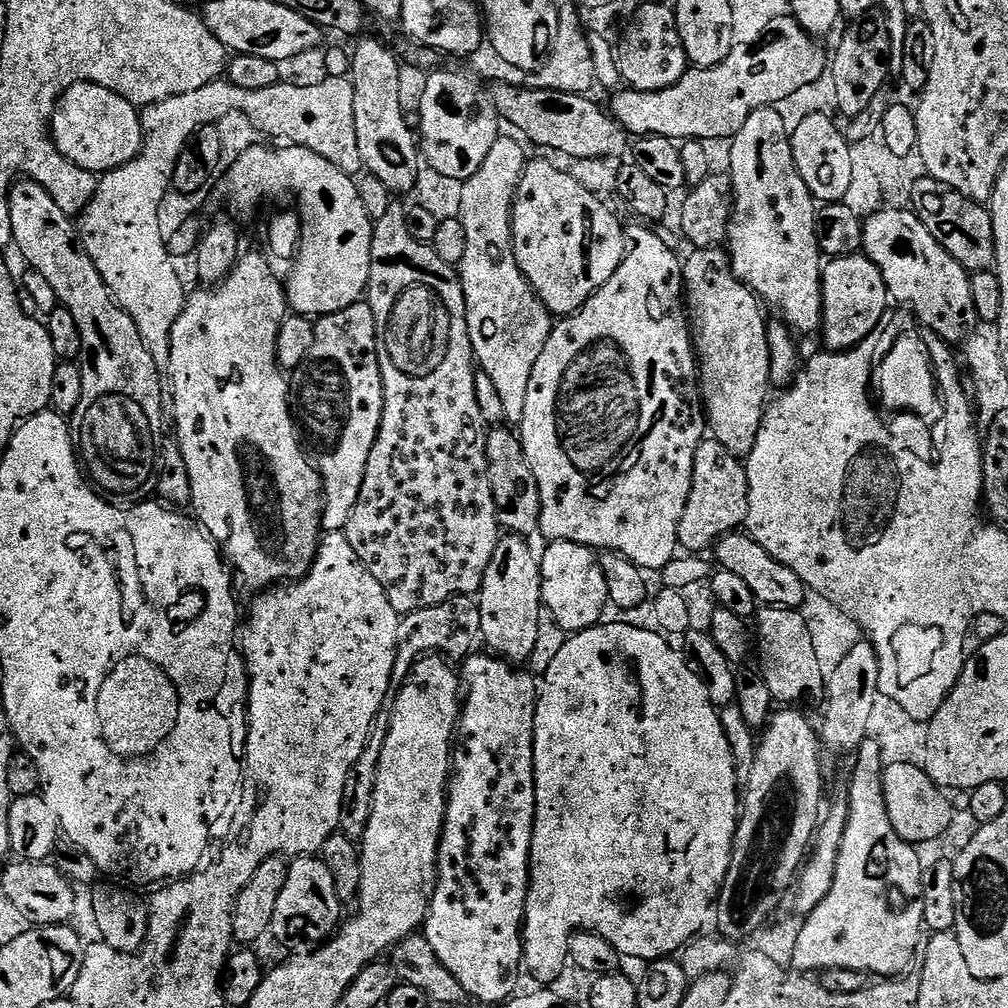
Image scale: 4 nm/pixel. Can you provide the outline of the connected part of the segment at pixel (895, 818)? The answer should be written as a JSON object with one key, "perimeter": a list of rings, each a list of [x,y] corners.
{"perimeter":[[[888,764],[884,769],[883,793],[895,832],[913,846],[938,839],[947,832],[956,815],[949,795],[933,782],[921,765]]]}

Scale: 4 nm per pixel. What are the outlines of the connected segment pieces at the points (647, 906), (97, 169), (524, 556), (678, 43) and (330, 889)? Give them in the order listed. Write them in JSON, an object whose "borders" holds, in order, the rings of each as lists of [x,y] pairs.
{"borders":[[[[601,622],[595,628],[587,628],[585,632],[577,632],[569,635],[564,641],[562,650],[558,650],[558,655],[554,657],[554,662],[550,662],[550,670],[542,677],[542,687],[538,692],[536,702],[536,717],[534,718],[534,778],[536,779],[536,813],[534,814],[534,830],[532,831],[532,845],[530,846],[530,862],[528,863],[528,879],[530,887],[528,889],[528,905],[524,911],[524,963],[523,967],[537,980],[537,985],[552,986],[560,976],[560,971],[564,968],[564,963],[569,963],[568,946],[573,936],[577,932],[597,932],[606,942],[610,942],[621,957],[628,958],[633,956],[636,960],[646,960],[653,962],[663,960],[664,957],[675,957],[685,946],[692,943],[705,931],[708,924],[708,915],[713,915],[720,899],[720,891],[730,870],[732,847],[736,841],[736,828],[740,824],[742,815],[742,784],[736,779],[736,763],[734,754],[730,750],[730,742],[726,742],[726,730],[722,730],[720,721],[720,709],[710,698],[702,678],[694,674],[694,670],[689,666],[687,659],[679,651],[675,652],[669,641],[665,639],[659,631],[651,632],[648,628],[635,628],[632,624],[607,624]]],[[[90,83],[75,84],[64,92],[56,104],[52,115],[52,141],[67,160],[74,162],[74,166],[82,166],[82,170],[90,170],[97,174],[112,172],[115,168],[126,166],[126,162],[133,160],[142,150],[144,131],[140,117],[137,105],[131,104],[115,88]]],[[[501,535],[478,593],[483,643],[489,644],[497,657],[509,662],[531,661],[538,642],[538,614],[542,607],[540,556],[528,543],[523,536]]],[[[644,4],[633,14],[615,55],[621,81],[639,92],[666,90],[680,81],[690,67],[686,46],[682,46],[682,34],[678,34],[676,13],[664,4]]],[[[315,855],[297,856],[288,865],[286,886],[282,886],[278,906],[274,909],[271,935],[276,936],[278,943],[296,948],[292,950],[300,950],[305,946],[319,946],[331,940],[339,929],[342,923],[340,907],[342,901],[336,889],[334,874],[330,874],[323,859]]]]}

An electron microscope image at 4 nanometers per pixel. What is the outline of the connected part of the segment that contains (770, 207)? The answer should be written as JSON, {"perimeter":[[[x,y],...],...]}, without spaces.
{"perimeter":[[[779,107],[759,108],[746,118],[746,126],[731,137],[732,215],[728,226],[726,251],[731,257],[731,271],[753,290],[765,305],[773,304],[785,324],[801,337],[819,333],[824,322],[824,269],[816,237],[817,201],[802,182],[792,153],[789,121]]]}

